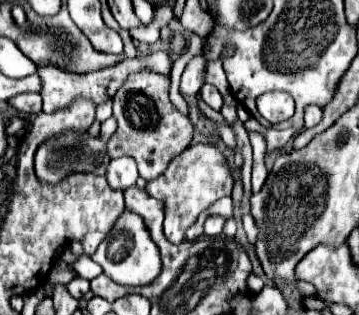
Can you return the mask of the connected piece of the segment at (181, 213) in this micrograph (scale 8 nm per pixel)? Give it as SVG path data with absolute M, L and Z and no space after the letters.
M191 145L183 155L177 155L167 171L147 183L147 191L151 197L157 197L165 203L165 237L171 243L185 241L185 231L195 223L197 215L211 207L217 199L231 195L233 177L231 169L223 157L223 153L213 145Z

